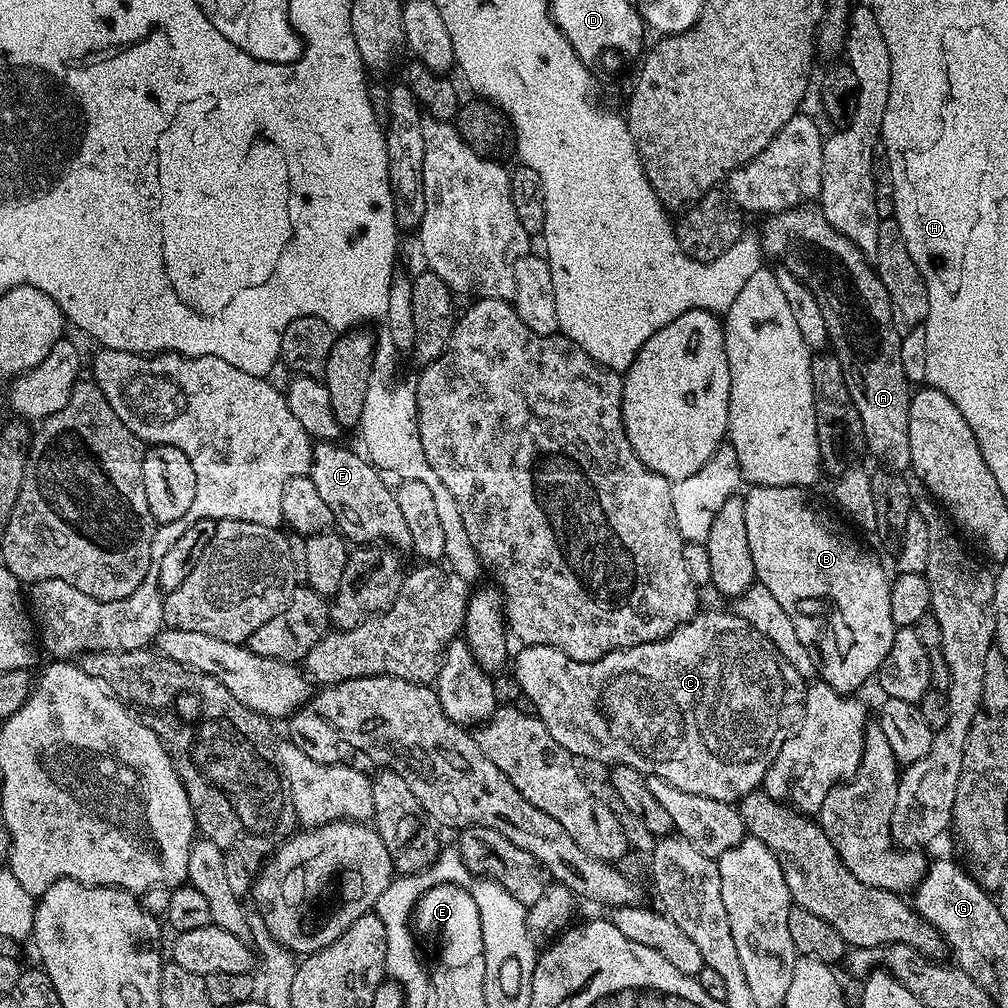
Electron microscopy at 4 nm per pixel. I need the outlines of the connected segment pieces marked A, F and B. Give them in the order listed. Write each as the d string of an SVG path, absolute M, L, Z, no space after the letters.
M797 206L788 208L784 212L777 212L769 215L768 220L761 226L758 231L760 246L765 257L768 256L781 268L790 270L790 274L794 274L794 278L798 278L798 282L802 282L806 286L806 290L810 290L810 294L814 294L814 299L818 302L818 306L822 309L822 318L826 318L826 330L830 341L831 351L835 352L838 362L842 362L842 370L846 378L846 386L850 389L850 398L854 398L854 406L858 406L858 418L862 422L862 444L865 444L882 463L888 467L887 471L892 474L904 474L911 469L911 448L910 448L910 406L914 393L913 385L908 383L906 378L906 370L902 370L902 350L900 349L901 329L894 326L894 314L890 310L890 298L886 294L886 286L882 286L880 276L876 273L875 267L870 263L869 257L865 256L860 249L855 248L849 240L841 234L835 232L830 226L830 222L826 222L823 212L812 206Z
M336 442L317 443L312 449L310 473L322 502L330 506L330 514L340 535L356 546L383 542L396 550L411 549L412 539L410 530L406 527L406 518L402 518L402 510L398 510L395 491L391 487L388 489L388 484L384 481L387 479L359 451L351 452L348 448L339 448L340 446Z
M752 486L747 489L748 493L743 493L744 514L746 516L746 542L750 546L750 558L754 558L754 570L756 571L756 580L763 588L770 590L774 594L778 606L786 610L790 617L790 623L793 624L795 632L798 634L798 642L806 646L810 658L816 667L816 676L825 680L836 692L845 694L859 693L859 688L867 682L868 679L875 677L880 671L882 662L886 654L890 654L890 646L894 646L894 634L896 633L896 623L894 618L890 618L890 590L892 585L889 577L884 577L884 568L867 552L864 548L859 548L850 537L844 532L839 532L830 521L824 520L824 516L808 501L809 493L803 488L761 488Z

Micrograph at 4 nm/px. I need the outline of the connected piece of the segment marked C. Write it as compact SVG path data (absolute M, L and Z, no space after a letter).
M697 611L695 618L675 628L666 638L655 640L649 644L623 648L590 662L571 660L566 654L562 654L562 650L558 650L554 646L529 644L521 647L519 649L521 652L517 656L515 653L514 656L514 664L516 660L514 674L518 678L518 686L521 693L530 697L534 702L536 715L544 723L546 730L550 730L554 742L558 742L558 746L562 746L566 751L572 753L573 757L585 756L588 760L601 760L602 763L608 764L607 766L625 764L634 770L643 772L645 777L662 778L666 782L670 782L670 786L678 786L678 790L686 790L686 794L698 794L706 798L721 800L727 804L739 802L763 785L766 770L772 765L774 758L785 751L787 744L784 743L788 740L788 731L791 728L793 731L797 727L804 711L806 682L800 677L798 670L794 670L794 666L790 666L790 662L786 662L786 658L782 658L780 651L762 633L754 630L754 626L750 626L750 622L737 616L735 611L704 611Z

